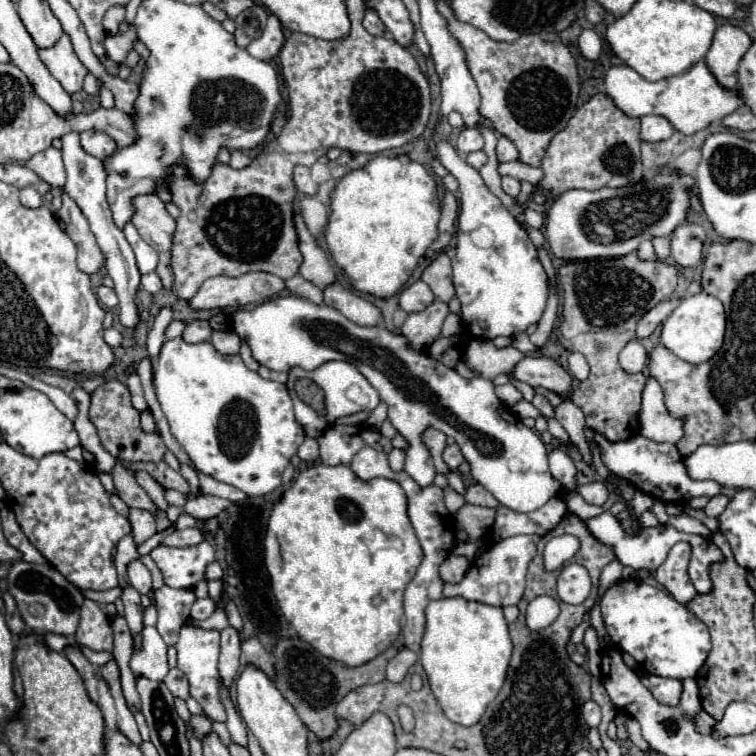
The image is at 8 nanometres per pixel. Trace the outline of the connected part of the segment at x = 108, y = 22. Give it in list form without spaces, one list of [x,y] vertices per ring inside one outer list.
[[[113,5],[107,13],[105,13],[105,19],[103,19],[103,27],[109,35],[117,35],[117,27],[119,23],[125,21],[125,7],[121,5]]]

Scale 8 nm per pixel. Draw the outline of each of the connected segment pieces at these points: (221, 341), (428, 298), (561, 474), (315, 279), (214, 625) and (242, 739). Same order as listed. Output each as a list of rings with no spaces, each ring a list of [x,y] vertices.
[[[227,329],[227,331],[213,331],[211,345],[219,353],[223,353],[223,355],[237,355],[239,353],[239,347],[241,347],[241,339],[231,329]]]
[[[415,281],[411,287],[403,289],[399,295],[399,305],[407,313],[425,311],[433,301],[435,301],[435,295],[429,289],[429,285],[425,285],[423,281]]]
[[[555,449],[549,453],[549,469],[563,487],[575,489],[575,465],[565,451]]]
[[[295,201],[293,211],[295,211],[295,229],[297,229],[297,237],[299,237],[299,249],[301,249],[301,255],[303,255],[303,263],[299,267],[299,273],[307,281],[317,285],[319,289],[325,289],[327,285],[331,285],[335,281],[333,267],[331,267],[327,255],[323,253],[323,249],[317,245],[315,237],[305,227],[299,201]]]
[[[216,607],[216,611],[209,617],[209,619],[205,619],[205,621],[201,621],[201,623],[195,623],[195,621],[191,621],[193,625],[197,625],[197,627],[203,627],[203,629],[225,629],[225,627],[229,627],[229,621],[227,621],[227,615],[223,613],[223,609]]]
[[[221,687],[221,699],[223,699],[223,705],[227,709],[227,727],[229,727],[229,733],[231,733],[231,741],[241,745],[241,747],[247,747],[247,727],[241,721],[239,713],[235,711],[235,705],[233,705],[229,691],[225,687]]]

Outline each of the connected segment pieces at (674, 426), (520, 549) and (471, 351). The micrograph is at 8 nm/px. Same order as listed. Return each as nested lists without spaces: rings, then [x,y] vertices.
[[[653,377],[647,379],[643,391],[639,423],[641,423],[641,435],[657,443],[675,445],[683,437],[683,421],[669,415],[663,403],[663,391]]]
[[[515,535],[507,537],[499,543],[495,543],[485,555],[475,559],[465,573],[463,581],[459,583],[445,583],[443,595],[445,597],[463,597],[469,601],[479,601],[485,605],[517,605],[523,597],[525,589],[525,575],[527,575],[527,565],[531,559],[537,555],[537,535]]]
[[[471,339],[463,353],[463,363],[477,371],[485,379],[495,379],[499,373],[511,373],[515,363],[525,357],[525,353],[515,347],[497,349],[489,339]]]

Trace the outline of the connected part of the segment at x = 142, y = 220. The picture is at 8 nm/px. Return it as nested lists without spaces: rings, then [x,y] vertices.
[[[139,195],[135,197],[135,217],[133,225],[137,227],[139,235],[159,251],[157,275],[163,281],[165,289],[171,289],[175,277],[171,271],[171,245],[175,233],[175,221],[167,213],[165,203],[157,195]]]

